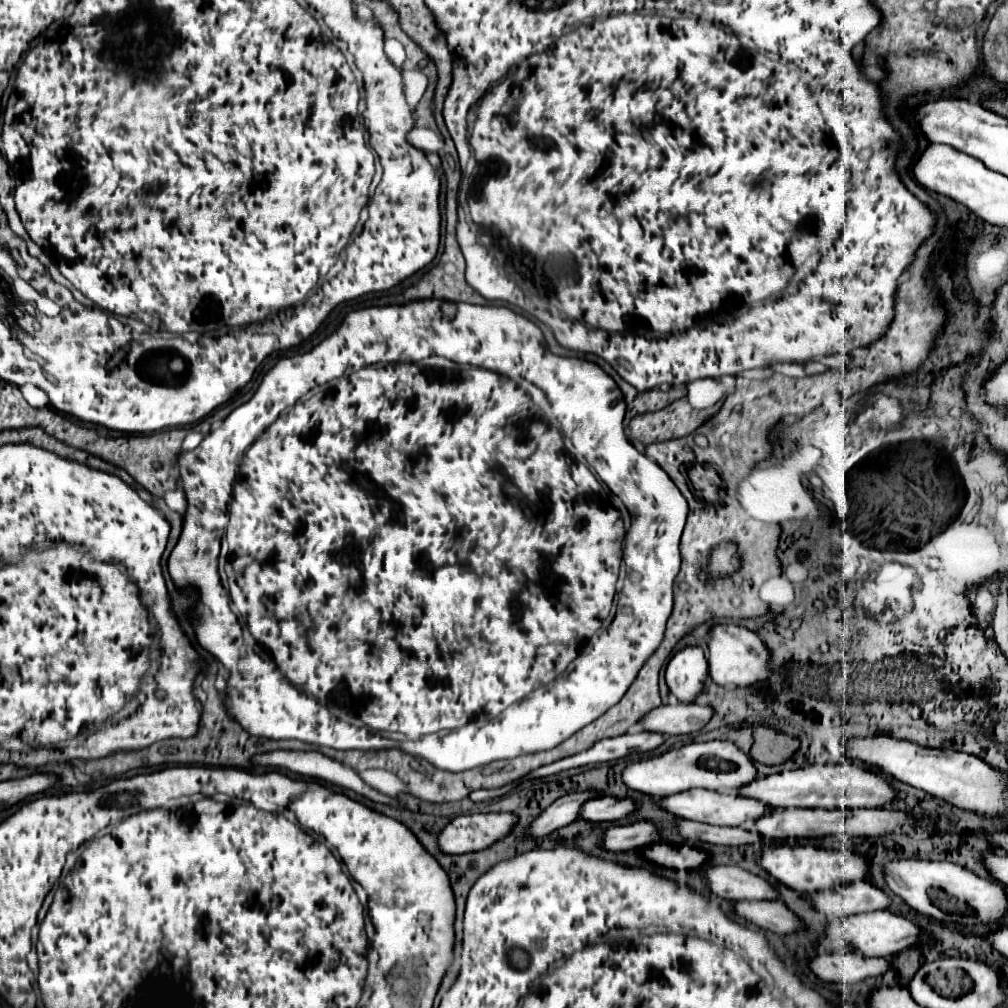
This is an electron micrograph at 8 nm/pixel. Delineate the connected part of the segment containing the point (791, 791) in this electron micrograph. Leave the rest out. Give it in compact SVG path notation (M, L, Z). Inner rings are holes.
M842 758L838 764L816 764L774 776L758 778L754 784L740 788L742 796L758 798L774 808L886 808L896 798L894 788L878 772L856 766L850 758Z

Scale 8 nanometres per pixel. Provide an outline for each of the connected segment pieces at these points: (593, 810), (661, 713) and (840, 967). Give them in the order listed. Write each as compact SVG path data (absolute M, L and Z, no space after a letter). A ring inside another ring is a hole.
M604 796L600 800L590 800L584 806L584 812L580 818L592 820L592 822L616 822L622 818L628 818L636 812L636 804L630 798L616 798L616 796Z
M674 704L652 710L644 720L644 730L660 734L692 734L702 730L714 716L712 706L700 704Z
M820 954L812 960L810 966L816 976L826 982L862 982L866 978L876 978L888 972L890 962L888 958L864 958L862 954Z

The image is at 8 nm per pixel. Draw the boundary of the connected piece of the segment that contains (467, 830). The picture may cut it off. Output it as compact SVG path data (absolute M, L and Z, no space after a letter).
M512 812L458 816L442 830L438 844L446 854L478 852L508 836L516 824L518 816Z

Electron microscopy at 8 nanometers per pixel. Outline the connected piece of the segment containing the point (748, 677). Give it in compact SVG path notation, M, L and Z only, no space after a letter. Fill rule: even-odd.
M718 624L712 628L712 642L708 650L710 650L710 658L708 658L710 676L718 686L748 688L768 680L768 672L772 670L768 664L772 652L752 630L736 624Z

